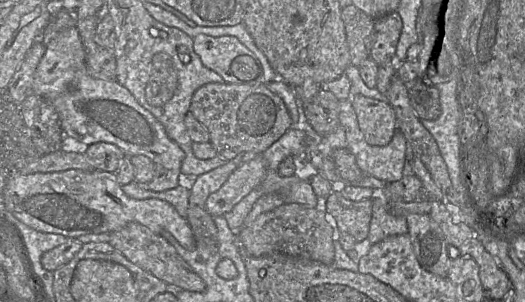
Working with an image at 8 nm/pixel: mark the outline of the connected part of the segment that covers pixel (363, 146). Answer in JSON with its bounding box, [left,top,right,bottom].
[339,99,407,183]

